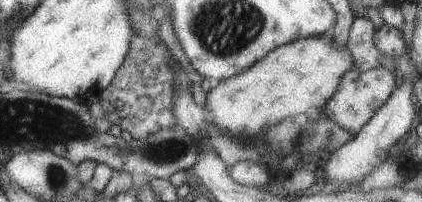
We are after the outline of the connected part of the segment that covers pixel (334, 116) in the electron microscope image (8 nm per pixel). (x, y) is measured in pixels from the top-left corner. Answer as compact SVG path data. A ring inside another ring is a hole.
M379 64L367 71L354 67L339 78L336 90L322 106L323 114L337 127L346 129L354 135L361 126L371 120L371 116L388 100L396 87L394 71L387 70Z

